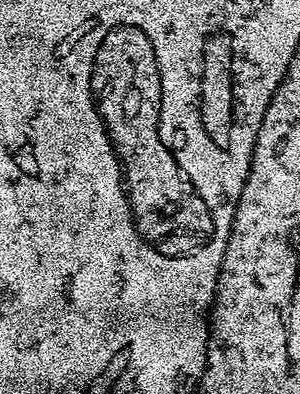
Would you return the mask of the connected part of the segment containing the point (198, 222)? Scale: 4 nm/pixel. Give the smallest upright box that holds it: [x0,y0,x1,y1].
[91,30,215,256]

